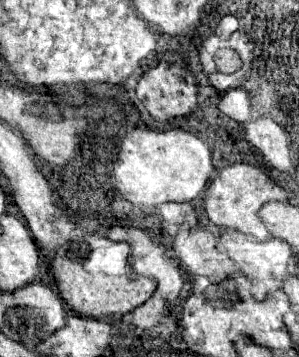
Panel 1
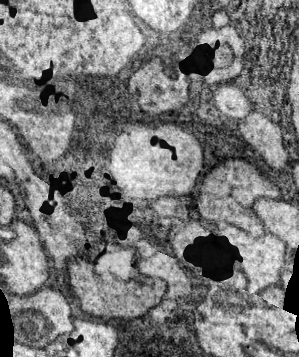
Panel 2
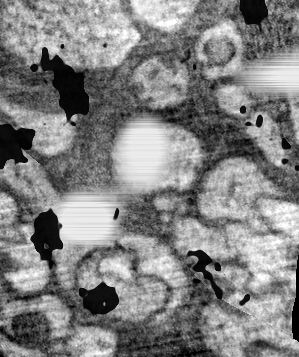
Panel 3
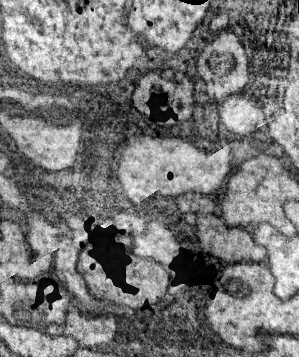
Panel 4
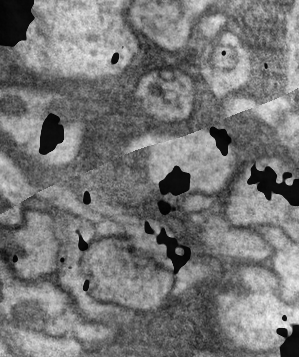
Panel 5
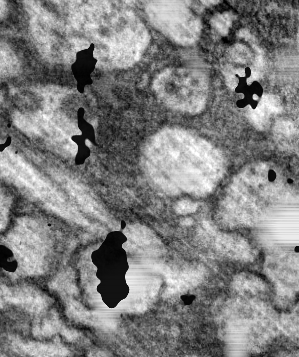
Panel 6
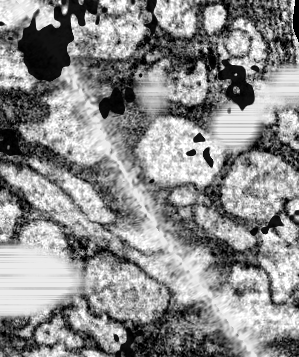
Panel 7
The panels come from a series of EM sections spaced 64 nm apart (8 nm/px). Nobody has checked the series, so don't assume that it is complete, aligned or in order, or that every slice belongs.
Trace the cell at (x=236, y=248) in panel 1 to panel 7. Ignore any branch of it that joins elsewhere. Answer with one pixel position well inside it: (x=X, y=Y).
(x=289, y=265)

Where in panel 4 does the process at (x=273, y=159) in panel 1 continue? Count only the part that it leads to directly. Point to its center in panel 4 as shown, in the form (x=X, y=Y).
(x=288, y=131)

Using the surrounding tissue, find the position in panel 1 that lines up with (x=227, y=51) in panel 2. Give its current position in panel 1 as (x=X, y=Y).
(x=236, y=56)

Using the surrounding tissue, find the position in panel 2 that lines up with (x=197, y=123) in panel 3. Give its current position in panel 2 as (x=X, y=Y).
(x=200, y=126)

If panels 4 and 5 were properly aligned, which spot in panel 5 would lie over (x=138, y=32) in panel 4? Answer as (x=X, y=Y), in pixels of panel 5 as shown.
(x=136, y=31)

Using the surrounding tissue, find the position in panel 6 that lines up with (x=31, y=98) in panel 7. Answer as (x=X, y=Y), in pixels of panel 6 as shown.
(x=26, y=89)

